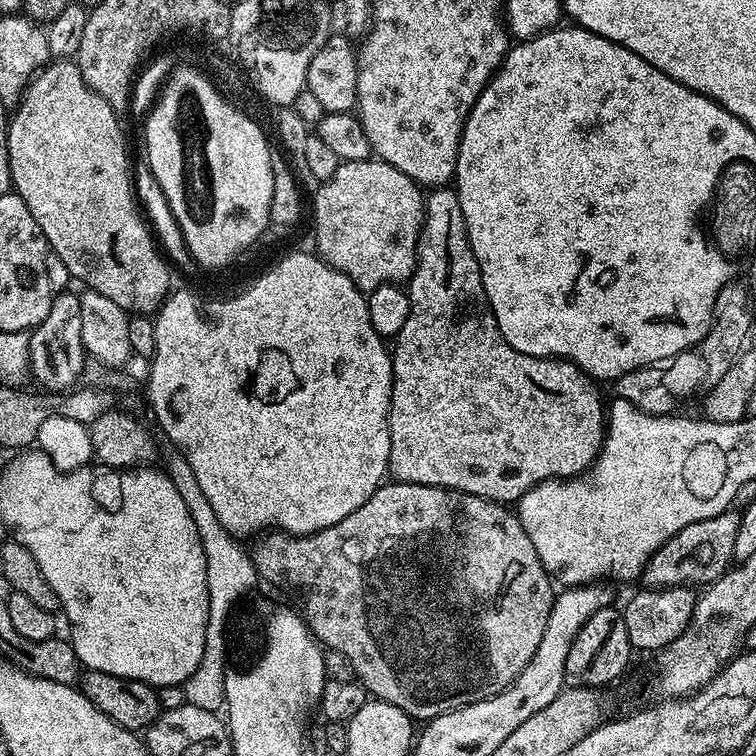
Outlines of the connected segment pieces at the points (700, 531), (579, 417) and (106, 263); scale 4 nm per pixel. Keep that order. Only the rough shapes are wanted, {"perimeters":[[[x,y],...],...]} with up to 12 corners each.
{"perimeters":[[[740,512],[694,522],[644,567],[645,589],[707,586],[734,560]],[[455,191],[424,202],[388,471],[518,502],[600,455],[571,360],[496,329]],[[56,58],[8,122],[12,188],[85,289],[173,273],[117,109]]]}

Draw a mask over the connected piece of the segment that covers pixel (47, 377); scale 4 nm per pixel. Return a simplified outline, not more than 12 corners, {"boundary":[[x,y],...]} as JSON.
{"boundary":[[65,290],[31,333],[30,368],[68,390],[84,368],[80,298]]}

